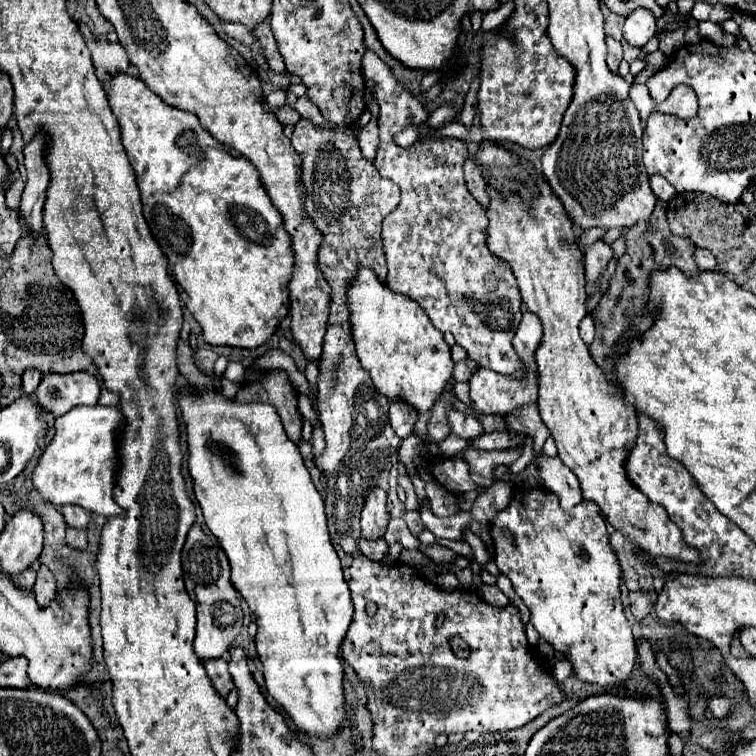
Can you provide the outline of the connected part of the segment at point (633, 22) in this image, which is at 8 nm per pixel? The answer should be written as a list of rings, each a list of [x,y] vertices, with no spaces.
[[[638,7],[634,9],[624,23],[624,37],[630,45],[644,47],[656,35],[656,17],[652,11]]]

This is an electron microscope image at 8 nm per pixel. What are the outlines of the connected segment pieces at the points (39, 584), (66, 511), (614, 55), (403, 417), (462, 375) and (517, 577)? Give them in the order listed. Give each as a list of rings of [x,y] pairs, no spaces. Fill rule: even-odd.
[[[44,565],[38,569],[38,577],[36,577],[36,583],[34,583],[34,593],[36,593],[36,603],[40,607],[48,607],[52,603],[52,599],[56,597],[54,575]]]
[[[64,505],[60,511],[62,511],[68,527],[86,529],[86,525],[88,525],[88,521],[90,521],[90,511],[86,511],[86,509],[78,507],[78,505]]]
[[[606,37],[606,45],[608,45],[608,67],[616,73],[622,61],[622,43],[612,37]]]
[[[394,399],[394,401],[390,401],[388,413],[390,413],[390,425],[398,437],[404,439],[404,437],[412,435],[414,425],[418,421],[418,411],[412,405]]]
[[[470,359],[460,361],[460,363],[456,365],[456,369],[454,369],[454,379],[456,379],[456,381],[470,381],[470,377],[472,377],[472,373],[474,373],[476,369],[478,369],[478,365],[472,363]]]
[[[516,487],[512,501],[502,509],[490,523],[494,541],[494,561],[510,581],[516,595],[530,609],[530,623],[536,627],[540,637],[548,641],[556,651],[566,653],[574,663],[574,673],[582,681],[610,685],[630,677],[636,665],[636,639],[624,617],[620,601],[620,579],[622,567],[618,553],[610,547],[606,519],[594,501],[582,499],[572,513],[560,509],[560,499],[544,487]]]

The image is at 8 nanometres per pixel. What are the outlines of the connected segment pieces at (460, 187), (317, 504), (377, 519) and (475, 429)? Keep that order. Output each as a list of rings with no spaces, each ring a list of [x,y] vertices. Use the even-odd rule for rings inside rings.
[[[370,49],[364,53],[364,77],[376,83],[366,91],[366,97],[374,93],[380,103],[380,149],[374,167],[402,191],[400,205],[382,223],[390,289],[416,299],[432,325],[442,333],[450,331],[480,367],[520,373],[512,337],[522,317],[522,297],[510,265],[486,245],[486,211],[472,197],[462,175],[462,165],[468,159],[466,143],[454,137],[432,135],[436,129],[426,123],[430,117],[428,109]],[[406,127],[416,127],[418,141],[410,147],[398,147],[394,143],[396,129]]]
[[[216,391],[212,393],[204,393],[204,395],[182,395],[180,397],[180,409],[186,421],[186,431],[188,431],[188,469],[190,475],[194,479],[194,493],[196,499],[202,507],[204,519],[208,529],[218,537],[222,549],[226,551],[228,559],[230,559],[230,567],[232,567],[232,583],[234,587],[240,591],[242,597],[246,597],[244,601],[248,603],[248,607],[254,611],[256,615],[256,623],[258,623],[258,633],[256,633],[256,651],[258,657],[264,665],[264,679],[266,679],[266,687],[268,693],[276,699],[278,705],[284,707],[284,711],[292,717],[292,721],[296,723],[296,727],[302,733],[308,735],[318,735],[318,737],[334,737],[340,733],[344,721],[346,721],[346,709],[344,709],[344,665],[342,665],[342,657],[340,657],[340,645],[350,629],[352,623],[352,615],[354,615],[354,603],[350,597],[350,589],[348,583],[342,575],[342,565],[340,559],[332,547],[330,535],[328,535],[328,527],[326,527],[326,513],[324,513],[324,499],[322,495],[316,491],[310,473],[302,461],[302,455],[298,453],[298,447],[292,445],[292,441],[288,439],[288,435],[284,433],[280,415],[276,413],[276,409],[272,409],[272,405],[264,405],[264,403],[248,403],[248,405],[236,405],[230,399],[224,399],[222,395],[218,395]]]
[[[376,487],[372,495],[366,497],[360,525],[362,525],[362,537],[364,539],[378,539],[384,537],[384,531],[388,527],[388,509],[386,509],[386,491]]]
[[[448,411],[446,419],[448,419],[452,433],[462,439],[472,439],[472,437],[478,437],[484,433],[484,429],[476,417],[470,417],[470,415],[464,415],[458,411]]]

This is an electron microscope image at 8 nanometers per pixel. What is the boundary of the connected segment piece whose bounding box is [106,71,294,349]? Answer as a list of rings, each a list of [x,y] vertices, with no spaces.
[[[116,71],[108,79],[106,97],[122,129],[122,143],[138,177],[144,217],[154,239],[170,261],[172,275],[182,290],[184,307],[202,327],[210,345],[254,349],[268,341],[288,313],[288,279],[294,253],[282,229],[282,217],[258,181],[256,167],[242,155],[220,145],[190,111],[164,103],[140,77]]]

